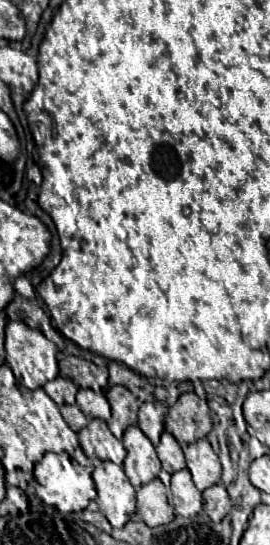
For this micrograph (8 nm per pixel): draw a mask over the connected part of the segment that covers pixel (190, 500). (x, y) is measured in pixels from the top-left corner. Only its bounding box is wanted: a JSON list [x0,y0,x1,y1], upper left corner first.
[171,470,203,516]

